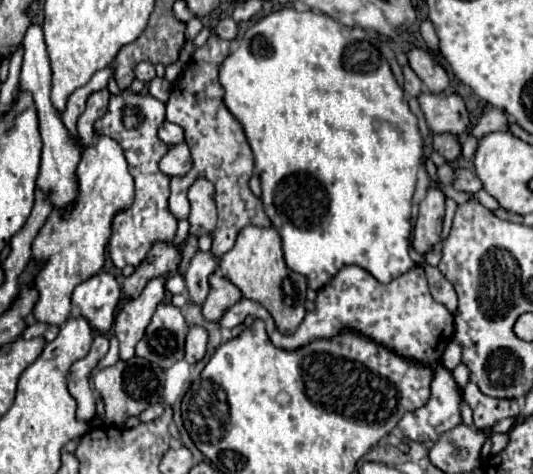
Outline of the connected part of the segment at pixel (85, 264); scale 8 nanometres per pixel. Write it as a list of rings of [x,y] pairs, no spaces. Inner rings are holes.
[[[96,136],[96,144],[82,152],[78,164],[78,200],[72,210],[58,214],[52,210],[46,224],[32,244],[34,260],[46,260],[46,266],[36,276],[40,300],[34,308],[34,318],[44,324],[62,326],[70,316],[70,296],[78,282],[98,274],[106,260],[106,244],[112,234],[112,220],[118,212],[128,210],[134,200],[134,180],[128,172],[128,162],[118,142],[108,136]]]

